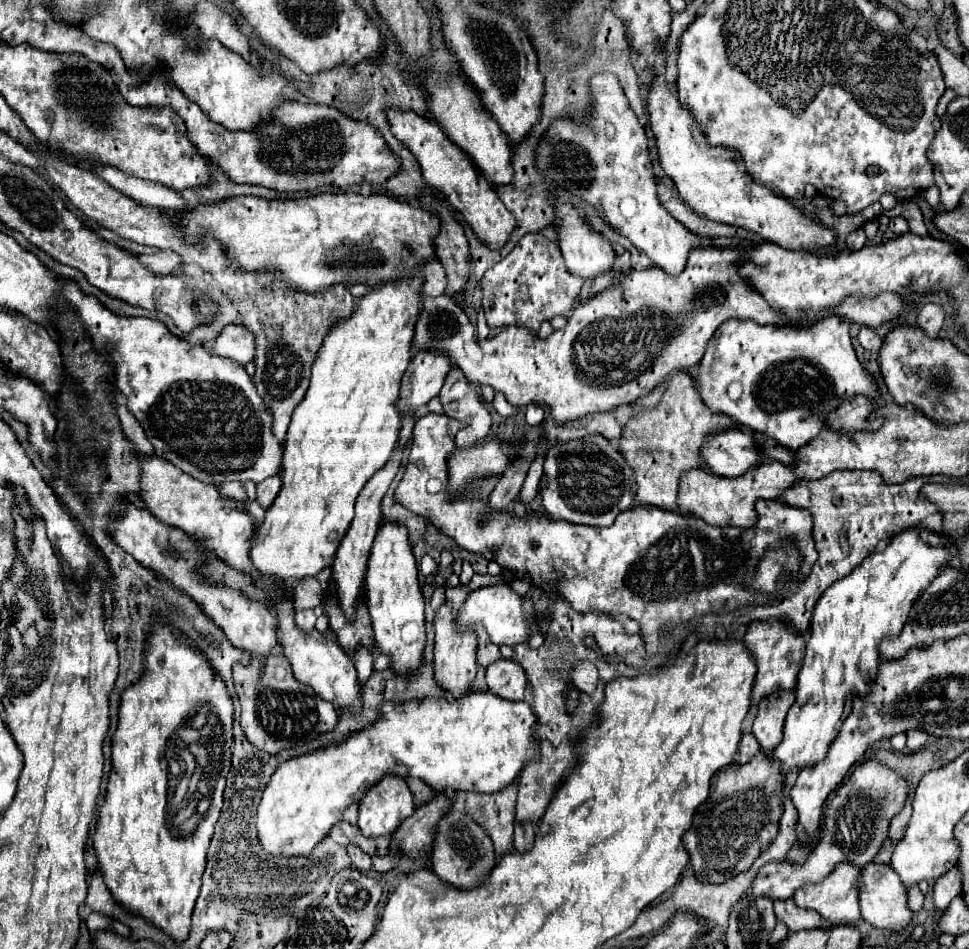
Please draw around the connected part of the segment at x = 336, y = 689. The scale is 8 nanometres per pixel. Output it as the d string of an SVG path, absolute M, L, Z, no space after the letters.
M279 601L277 605L277 619L279 619L279 637L281 645L285 649L285 657L289 659L295 679L299 679L305 685L311 685L319 697L333 703L339 713L361 713L363 701L361 701L361 683L357 679L357 669L353 665L351 655L339 647L337 635L303 635L293 621L293 601Z

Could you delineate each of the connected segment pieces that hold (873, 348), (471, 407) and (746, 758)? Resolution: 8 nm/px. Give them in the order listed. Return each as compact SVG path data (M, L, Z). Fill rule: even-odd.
M861 327L857 339L859 339L861 347L865 351L871 351L871 353L877 353L881 349L881 345L883 345L883 339L871 327Z
M457 367L447 373L439 401L445 409L445 415L463 423L463 429L455 437L455 447L469 447L489 435L491 413L487 411L475 387L467 383Z
M743 733L741 741L739 741L739 751L737 751L735 761L737 761L739 765L749 763L753 757L759 755L759 751L761 751L761 747L759 747L755 735L753 735L753 733Z

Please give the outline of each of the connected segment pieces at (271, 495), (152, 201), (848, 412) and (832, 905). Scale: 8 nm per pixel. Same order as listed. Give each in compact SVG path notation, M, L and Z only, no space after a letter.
M275 475L275 477L267 477L265 481L257 483L257 503L261 507L269 507L273 503L273 499L277 497L281 489L281 477Z
M99 167L95 169L95 173L99 177L103 177L109 185L113 185L115 189L127 193L127 197L139 201L141 205L149 205L149 207L163 207L163 209L183 209L183 207L191 207L181 193L175 193L163 185L157 183L147 183L141 179L133 179L133 177L125 177L123 173L111 169L111 167L103 167L103 171L99 171Z
M853 397L851 401L843 403L837 411L833 411L825 423L833 429L843 429L847 433L857 429L875 429L879 427L881 421L867 423L867 417L871 415L871 411L873 411L873 405L865 397Z
M843 863L837 869L833 869L821 883L799 887L793 895L793 901L801 909L817 911L831 925L855 923L861 919L855 887L857 875L859 867Z

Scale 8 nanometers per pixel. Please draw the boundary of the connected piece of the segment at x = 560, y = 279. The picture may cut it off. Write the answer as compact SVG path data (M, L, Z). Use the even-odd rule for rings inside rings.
M529 233L503 261L483 275L479 287L483 291L485 319L491 329L517 325L535 335L543 321L551 321L555 315L571 315L579 299L583 279L567 271L557 243L549 241L543 233Z

